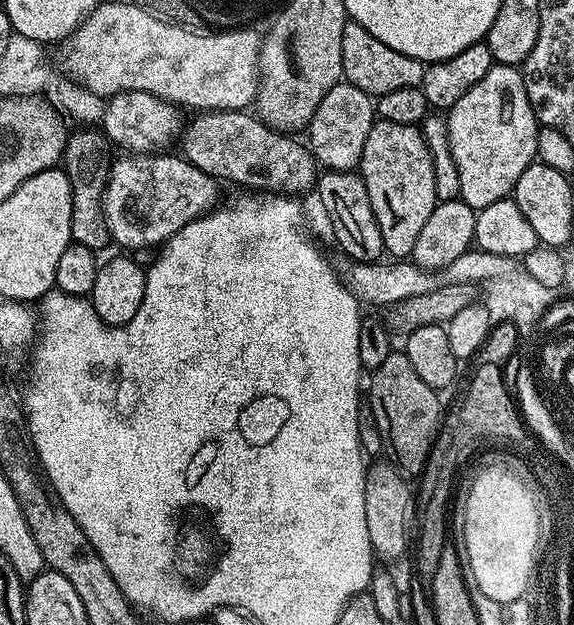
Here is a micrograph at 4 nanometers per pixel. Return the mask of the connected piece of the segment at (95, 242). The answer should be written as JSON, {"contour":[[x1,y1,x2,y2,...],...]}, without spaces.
{"contour":[[78,128,66,139,66,151,62,153,61,169,68,176,68,184,72,186,72,228,70,237,81,246,95,252,102,252,106,245,111,245,110,230,106,227,104,199,106,186,110,183,110,167,112,143,105,133,98,128]]}

